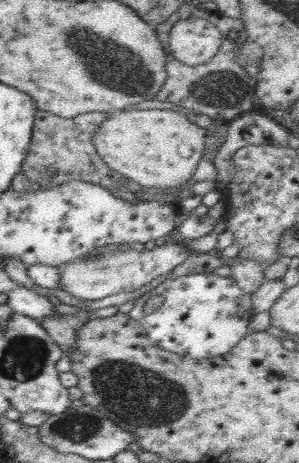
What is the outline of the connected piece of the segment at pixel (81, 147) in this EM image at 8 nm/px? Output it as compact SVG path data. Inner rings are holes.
M37 109L32 127L32 138L28 154L25 156L21 171L26 174L32 189L56 188L72 180L88 180L92 184L100 184L102 188L110 190L116 188L118 192L124 188L124 182L131 180L120 173L113 171L98 155L92 136L94 130L100 126L111 115L104 112L85 112L72 119L51 114L44 110ZM46 167L54 167L56 176L54 178L44 178L42 171Z

